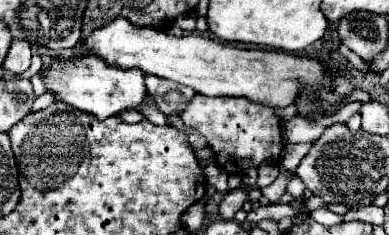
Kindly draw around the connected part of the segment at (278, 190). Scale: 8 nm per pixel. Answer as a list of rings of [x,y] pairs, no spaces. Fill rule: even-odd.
[[[281,169],[281,175],[269,185],[269,187],[265,187],[263,189],[263,195],[265,197],[269,197],[273,203],[275,201],[279,201],[279,197],[285,193],[285,187],[287,187],[287,183],[293,179],[293,175],[287,175],[289,171],[285,171],[285,169]]]

